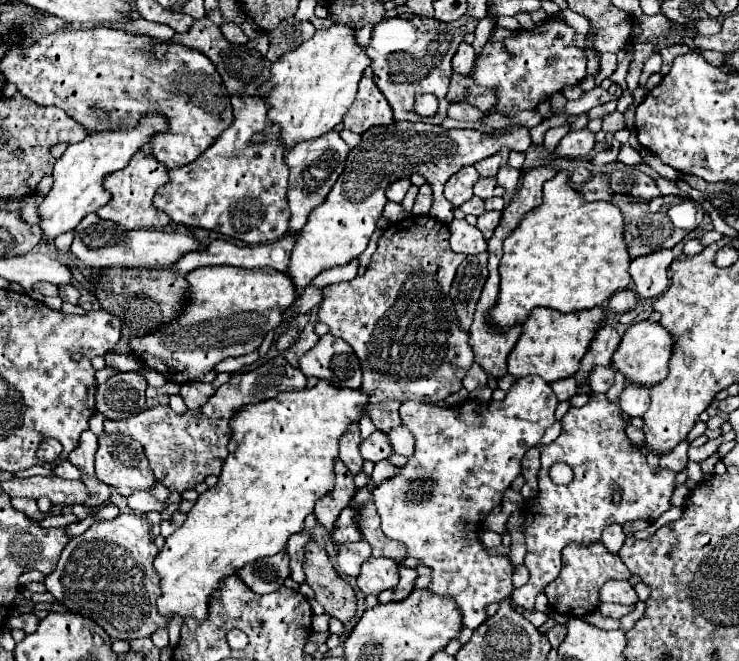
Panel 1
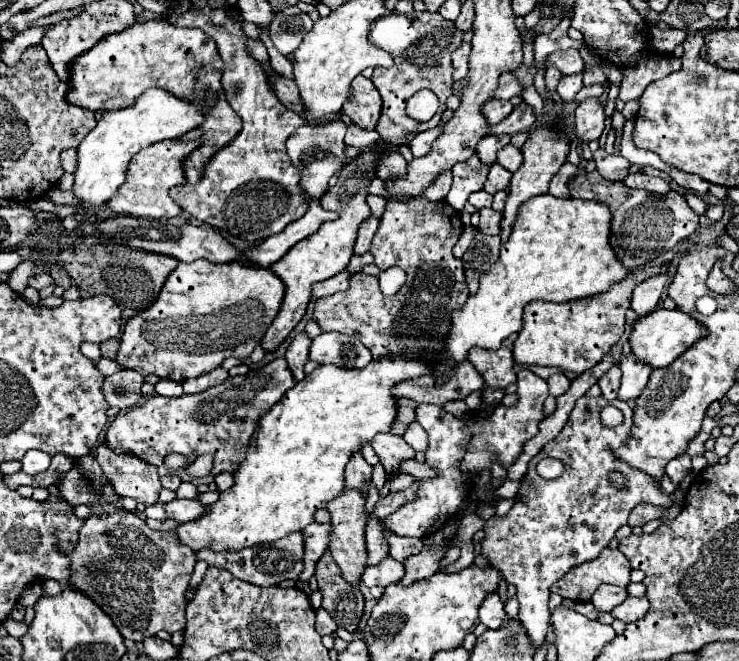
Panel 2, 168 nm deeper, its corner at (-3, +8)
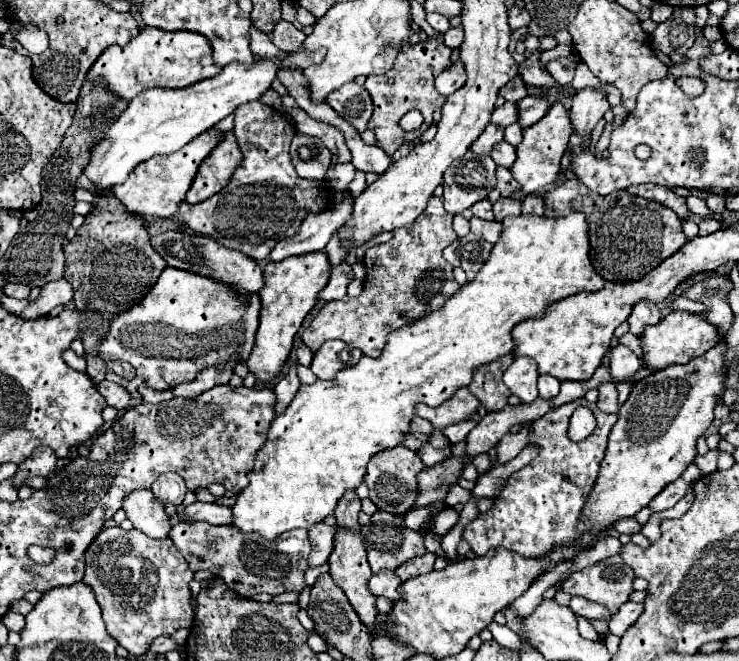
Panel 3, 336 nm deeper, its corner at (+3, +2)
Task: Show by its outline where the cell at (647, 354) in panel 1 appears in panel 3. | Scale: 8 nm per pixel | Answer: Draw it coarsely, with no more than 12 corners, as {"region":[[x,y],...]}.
{"region":[[672,311],[646,327],[644,363],[664,369],[722,341],[704,315]]}

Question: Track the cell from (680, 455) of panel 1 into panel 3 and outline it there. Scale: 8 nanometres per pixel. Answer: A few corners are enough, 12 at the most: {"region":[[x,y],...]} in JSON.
{"region":[[682,479],[670,483],[652,503],[652,513],[674,507],[690,485]]}

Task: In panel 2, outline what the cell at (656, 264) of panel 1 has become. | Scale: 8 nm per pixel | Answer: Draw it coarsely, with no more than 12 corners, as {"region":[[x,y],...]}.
{"region":[[668,275],[644,279],[632,293],[638,317],[658,305]]}

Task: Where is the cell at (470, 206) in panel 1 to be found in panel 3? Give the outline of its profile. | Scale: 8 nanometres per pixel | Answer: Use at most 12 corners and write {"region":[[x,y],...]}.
{"region":[[488,199],[474,203],[472,213],[480,219],[494,219]]}

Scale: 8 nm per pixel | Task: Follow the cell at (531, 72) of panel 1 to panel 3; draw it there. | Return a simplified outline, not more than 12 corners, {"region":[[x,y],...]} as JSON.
{"region":[[554,59],[548,71],[558,85],[568,85],[574,77],[576,61]]}

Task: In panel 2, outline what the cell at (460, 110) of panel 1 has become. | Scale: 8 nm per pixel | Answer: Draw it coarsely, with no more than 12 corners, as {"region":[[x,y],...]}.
{"region":[[486,101],[482,113],[490,125],[508,117],[510,101]]}

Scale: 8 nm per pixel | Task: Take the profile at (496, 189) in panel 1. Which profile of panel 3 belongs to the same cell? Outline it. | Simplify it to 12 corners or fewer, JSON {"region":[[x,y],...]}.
{"region":[[498,167],[496,189],[488,201],[510,197],[520,191],[520,183],[506,167]]}

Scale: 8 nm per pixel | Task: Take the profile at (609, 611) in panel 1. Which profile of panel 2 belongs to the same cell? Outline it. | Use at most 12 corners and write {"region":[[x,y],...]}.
{"region":[[628,597],[612,615],[624,623],[640,619],[648,611],[646,597]]}

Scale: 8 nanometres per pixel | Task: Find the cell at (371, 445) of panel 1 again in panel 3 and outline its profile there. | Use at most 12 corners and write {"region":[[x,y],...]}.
{"region":[[404,445],[382,451],[364,477],[378,511],[416,509],[426,465]]}

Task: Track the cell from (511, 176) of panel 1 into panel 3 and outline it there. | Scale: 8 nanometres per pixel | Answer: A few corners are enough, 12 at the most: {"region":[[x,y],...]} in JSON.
{"region":[[500,141],[490,157],[496,165],[510,167],[516,151],[510,143]]}

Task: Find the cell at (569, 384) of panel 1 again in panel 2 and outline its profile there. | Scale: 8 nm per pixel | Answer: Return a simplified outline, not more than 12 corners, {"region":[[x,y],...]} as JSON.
{"region":[[564,373],[548,377],[550,395],[568,391],[570,379]]}

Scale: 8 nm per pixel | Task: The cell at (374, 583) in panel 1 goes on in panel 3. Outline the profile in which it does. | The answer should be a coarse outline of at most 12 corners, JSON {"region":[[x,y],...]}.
{"region":[[386,569],[370,577],[370,591],[394,603],[402,599],[400,577]]}

